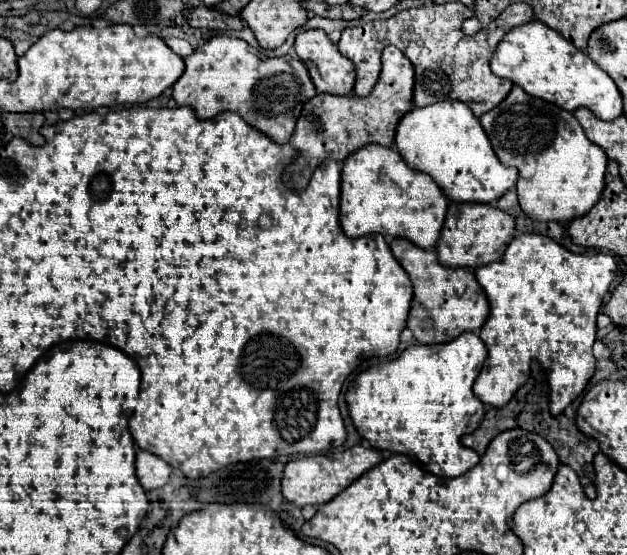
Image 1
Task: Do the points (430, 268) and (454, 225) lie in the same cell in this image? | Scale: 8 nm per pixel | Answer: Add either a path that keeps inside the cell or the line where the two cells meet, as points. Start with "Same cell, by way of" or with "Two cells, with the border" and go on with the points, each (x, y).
Two cells, with the border (435, 250), (439, 262), (443, 266), (446, 266), (447, 268), (474, 269)

